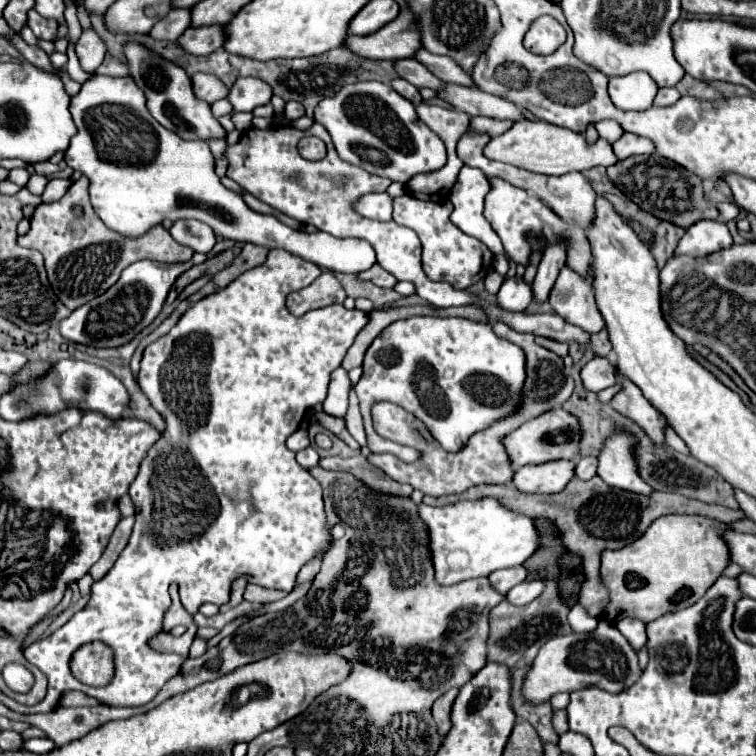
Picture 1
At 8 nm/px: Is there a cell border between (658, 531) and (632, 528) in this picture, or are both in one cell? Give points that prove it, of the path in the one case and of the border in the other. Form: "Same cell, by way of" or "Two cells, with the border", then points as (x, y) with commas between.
Two cells, with the border (625, 547), (633, 543), (638, 537), (641, 537), (643, 532), (646, 532), (646, 529), (650, 526), (650, 523), (653, 523), (658, 517), (668, 514)

